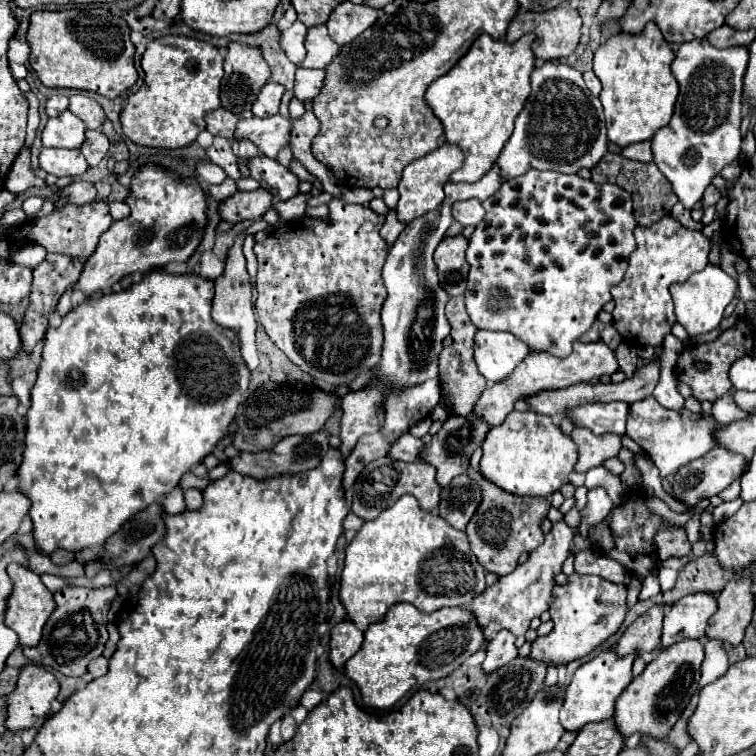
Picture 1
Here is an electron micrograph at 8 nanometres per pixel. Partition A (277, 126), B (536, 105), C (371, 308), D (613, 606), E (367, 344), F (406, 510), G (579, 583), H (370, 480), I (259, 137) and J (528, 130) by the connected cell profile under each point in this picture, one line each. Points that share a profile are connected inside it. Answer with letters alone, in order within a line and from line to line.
A I
B J
C E
D G
F
H

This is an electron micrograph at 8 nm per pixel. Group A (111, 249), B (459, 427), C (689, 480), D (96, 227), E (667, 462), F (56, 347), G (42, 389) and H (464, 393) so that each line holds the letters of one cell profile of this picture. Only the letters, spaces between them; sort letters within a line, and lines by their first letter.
A
B
C
D
E
F G
H

